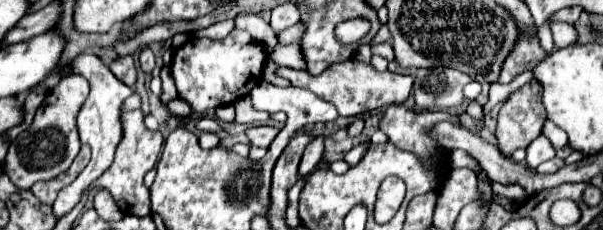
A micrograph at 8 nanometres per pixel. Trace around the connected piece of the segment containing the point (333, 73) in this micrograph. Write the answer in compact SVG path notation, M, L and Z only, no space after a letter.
M357 59L333 63L329 69L325 69L317 77L309 75L307 71L283 67L283 77L287 77L295 87L309 89L323 101L329 101L331 105L335 105L335 109L339 111L341 117L355 117L355 115L373 111L383 105L401 105L411 95L411 87L413 87L413 77L391 73L391 71L381 73L381 71L375 71L373 65L367 65Z

